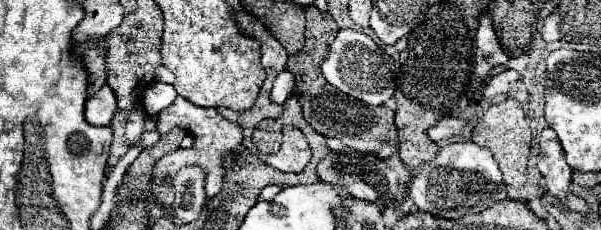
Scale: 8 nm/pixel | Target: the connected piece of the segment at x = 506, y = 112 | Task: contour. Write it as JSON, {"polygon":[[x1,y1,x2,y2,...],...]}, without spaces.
{"polygon":[[507,99,499,105,491,105,479,117,471,139,479,147,487,147,493,153,493,157,499,163,499,169,503,173,505,185,509,185,509,187,523,187,525,185,527,163,531,157,531,147,533,147,533,133,529,127,529,117,525,115,523,107,515,99]]}

